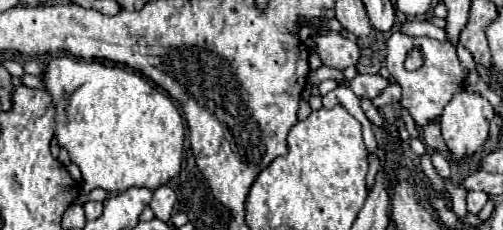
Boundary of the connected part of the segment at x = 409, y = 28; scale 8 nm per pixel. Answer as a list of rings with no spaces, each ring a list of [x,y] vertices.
[[[405,20],[401,26],[399,26],[399,32],[401,34],[407,34],[407,36],[431,36],[431,34],[435,34],[439,40],[447,40],[447,32],[445,30],[441,30],[441,28],[437,28],[437,26],[433,26],[431,22],[427,22],[427,20]]]

